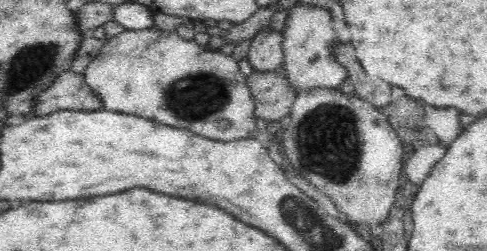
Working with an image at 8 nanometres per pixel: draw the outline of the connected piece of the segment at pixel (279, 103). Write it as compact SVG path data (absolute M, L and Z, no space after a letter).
M285 68L254 70L247 76L247 83L253 94L256 117L270 122L290 115L298 93Z

